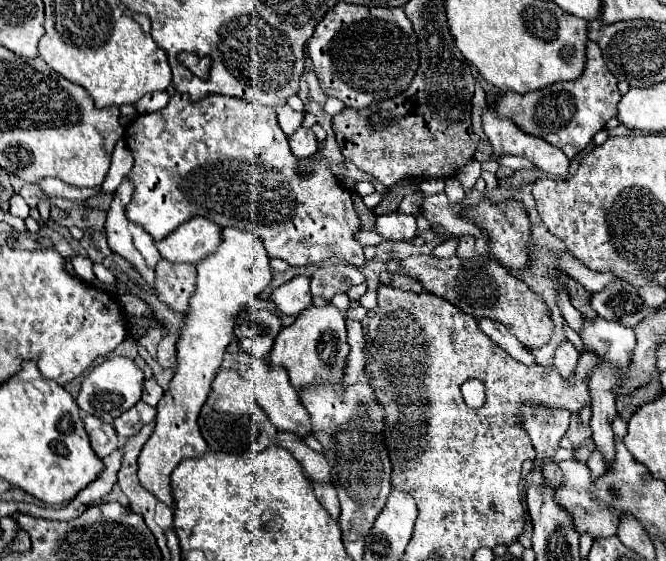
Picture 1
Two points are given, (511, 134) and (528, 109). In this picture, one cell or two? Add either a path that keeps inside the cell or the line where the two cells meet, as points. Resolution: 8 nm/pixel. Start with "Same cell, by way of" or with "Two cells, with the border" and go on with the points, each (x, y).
Two cells, with the border (491, 106), (498, 113), (498, 116), (508, 117), (525, 133), (540, 137), (547, 141), (547, 143), (558, 147), (570, 160)

